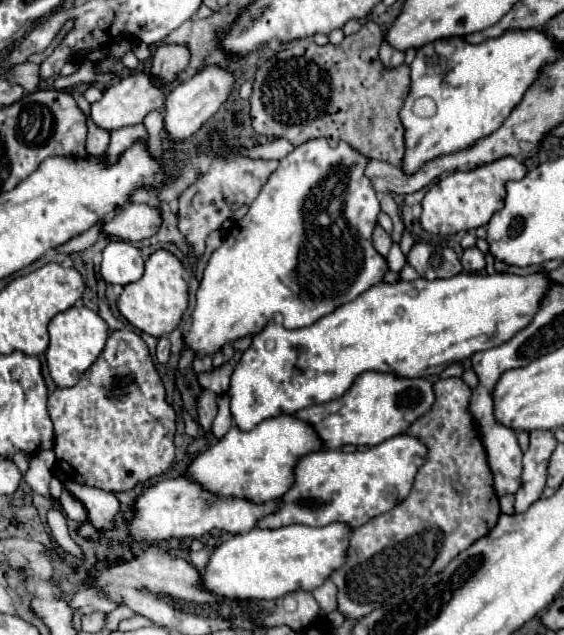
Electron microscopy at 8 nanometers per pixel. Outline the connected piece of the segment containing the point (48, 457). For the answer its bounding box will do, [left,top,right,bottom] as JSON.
[24,450,56,498]

